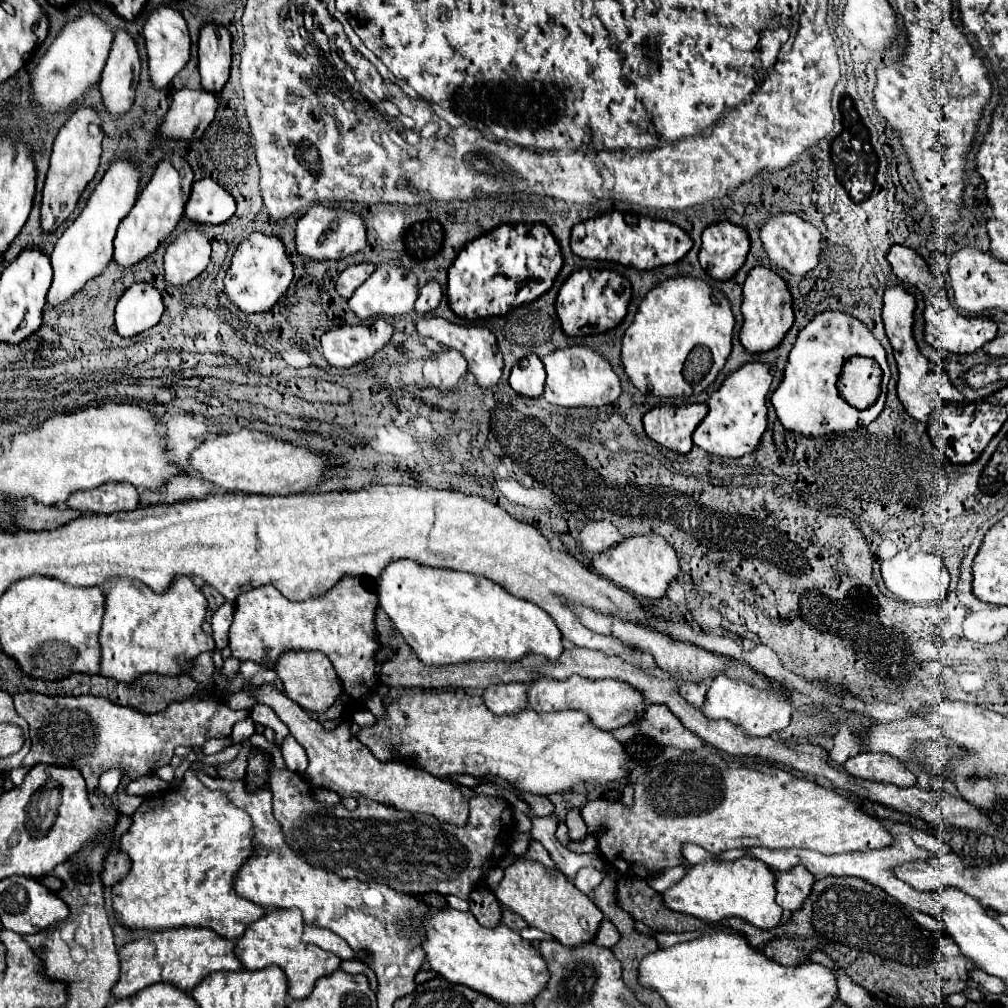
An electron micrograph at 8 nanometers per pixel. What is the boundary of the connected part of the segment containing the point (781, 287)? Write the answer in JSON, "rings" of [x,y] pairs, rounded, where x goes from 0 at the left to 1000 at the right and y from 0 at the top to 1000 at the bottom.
{"rings":[[[749,263],[737,283],[737,324],[735,324],[735,340],[745,350],[757,350],[775,340],[783,324],[787,322],[787,295],[783,283],[763,265]]]}

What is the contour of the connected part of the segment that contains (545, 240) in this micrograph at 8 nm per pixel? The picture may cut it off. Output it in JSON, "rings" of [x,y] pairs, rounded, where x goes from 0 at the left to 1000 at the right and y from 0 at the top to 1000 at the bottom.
{"rings":[[[539,221],[497,223],[465,239],[445,265],[445,305],[463,316],[501,313],[501,309],[537,295],[559,263],[557,245]]]}

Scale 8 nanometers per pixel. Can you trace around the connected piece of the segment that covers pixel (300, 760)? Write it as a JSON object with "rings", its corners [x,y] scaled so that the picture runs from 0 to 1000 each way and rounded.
{"rings":[[[285,729],[283,735],[279,737],[279,747],[281,747],[281,753],[283,753],[283,759],[287,765],[291,767],[303,767],[305,763],[305,749],[301,745],[301,741],[289,731]]]}

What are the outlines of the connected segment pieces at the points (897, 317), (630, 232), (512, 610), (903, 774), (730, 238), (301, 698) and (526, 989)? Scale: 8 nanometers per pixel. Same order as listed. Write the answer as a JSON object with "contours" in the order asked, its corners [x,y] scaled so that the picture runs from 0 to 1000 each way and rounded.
{"contours":[[[[880,283],[878,293],[876,293],[876,320],[878,320],[878,328],[886,342],[886,352],[888,352],[890,364],[892,364],[890,392],[892,392],[898,408],[906,416],[922,420],[924,412],[930,404],[934,404],[936,400],[955,400],[957,396],[955,396],[953,388],[949,388],[949,384],[945,384],[939,370],[932,362],[924,360],[922,356],[918,356],[912,350],[912,344],[906,334],[906,309],[908,309],[908,295],[904,291],[900,291],[894,283]]],[[[616,209],[598,211],[592,217],[582,217],[580,221],[572,221],[566,233],[566,247],[570,253],[578,257],[596,257],[596,259],[612,259],[618,263],[626,263],[630,267],[648,267],[654,263],[674,259],[684,247],[688,239],[684,231],[680,231],[674,223],[664,219],[654,219],[636,213],[628,223],[620,219]]],[[[394,555],[378,566],[374,590],[378,604],[414,652],[432,662],[469,654],[513,656],[523,648],[553,654],[559,646],[557,628],[537,602],[505,590],[495,578],[475,570]]],[[[852,747],[838,755],[838,763],[854,773],[886,777],[890,781],[906,781],[910,775],[908,767],[880,747]]],[[[717,219],[717,221],[707,221],[697,229],[697,243],[693,249],[693,261],[705,275],[709,275],[709,277],[727,275],[735,267],[735,263],[739,261],[741,251],[743,251],[743,233],[739,231],[737,225]]],[[[281,646],[277,654],[271,658],[271,666],[279,674],[281,688],[293,697],[297,697],[303,705],[314,705],[314,707],[324,705],[340,686],[328,656],[314,646]]],[[[441,900],[422,908],[420,920],[424,930],[418,936],[418,941],[422,943],[428,961],[447,975],[457,975],[485,987],[497,997],[513,999],[527,995],[545,971],[543,957],[535,943],[499,916],[493,920],[479,920],[467,904]]]]}

